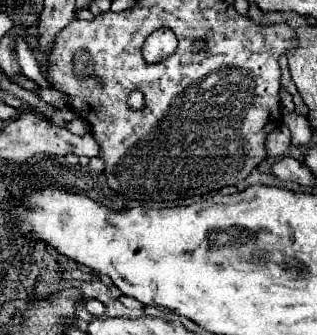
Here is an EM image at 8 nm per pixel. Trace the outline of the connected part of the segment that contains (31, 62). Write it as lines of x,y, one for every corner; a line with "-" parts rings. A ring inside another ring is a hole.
17,38
17,52
19,52
19,64
21,64
21,70
25,72
25,76
33,78
41,88
50,88
49,82
45,82
41,70
39,70
39,64
37,64
37,58
35,54
31,52
29,44
23,40
23,38

